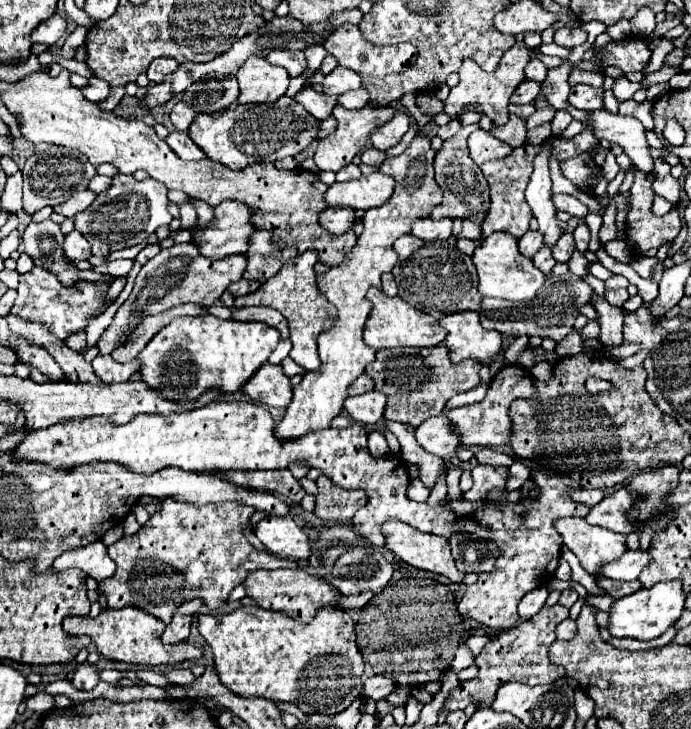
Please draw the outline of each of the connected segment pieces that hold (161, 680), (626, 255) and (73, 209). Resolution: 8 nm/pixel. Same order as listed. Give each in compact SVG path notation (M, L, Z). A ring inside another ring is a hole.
M137 670L137 676L139 676L145 684L153 684L153 686L159 686L159 688L171 686L171 684L167 682L167 678L165 678L161 672L155 672L155 670Z
M611 240L611 242L607 242L603 248L605 248L605 252L607 252L609 256L613 256L613 258L619 260L619 262L627 262L627 260L631 260L629 246L627 246L623 240Z
M83 190L83 192L73 194L67 202L53 206L53 210L59 212L59 214L63 214L63 216L67 216L67 218L71 218L71 216L75 216L77 212L85 210L85 208L95 200L95 196L97 196L97 194L91 192L91 190Z

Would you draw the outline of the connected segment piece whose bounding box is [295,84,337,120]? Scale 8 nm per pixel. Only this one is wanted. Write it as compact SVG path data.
M305 84L305 86L295 94L295 100L297 100L299 104L303 104L305 110L309 110L315 118L321 118L321 120L329 118L333 106L337 104L337 98L327 96L327 94L323 94L323 92L315 92L309 84Z

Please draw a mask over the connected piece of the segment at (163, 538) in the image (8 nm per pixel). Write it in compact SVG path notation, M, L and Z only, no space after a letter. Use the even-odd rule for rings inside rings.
M165 498L161 510L157 510L137 534L123 536L107 548L117 564L115 574L99 582L99 590L107 596L107 606L139 606L167 624L173 610L193 598L201 598L209 610L217 610L229 598L229 592L245 580L245 576L237 576L243 570L247 574L257 568L299 568L293 560L255 550L241 534L237 510L245 510L245 524L249 524L249 516L255 510L241 502L189 506Z

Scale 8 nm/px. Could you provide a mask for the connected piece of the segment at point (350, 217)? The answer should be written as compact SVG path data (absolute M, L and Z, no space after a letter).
M325 208L319 214L319 222L323 228L327 228L333 234L343 234L349 230L355 222L355 212L351 208Z

